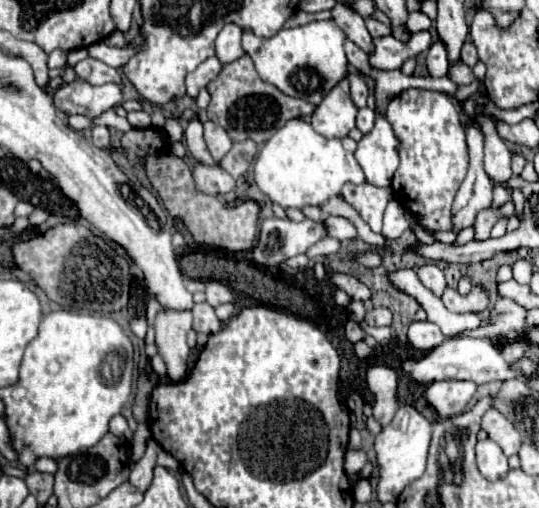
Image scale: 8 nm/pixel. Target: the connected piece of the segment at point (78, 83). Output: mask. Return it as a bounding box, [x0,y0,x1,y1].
[53,78,123,118]

